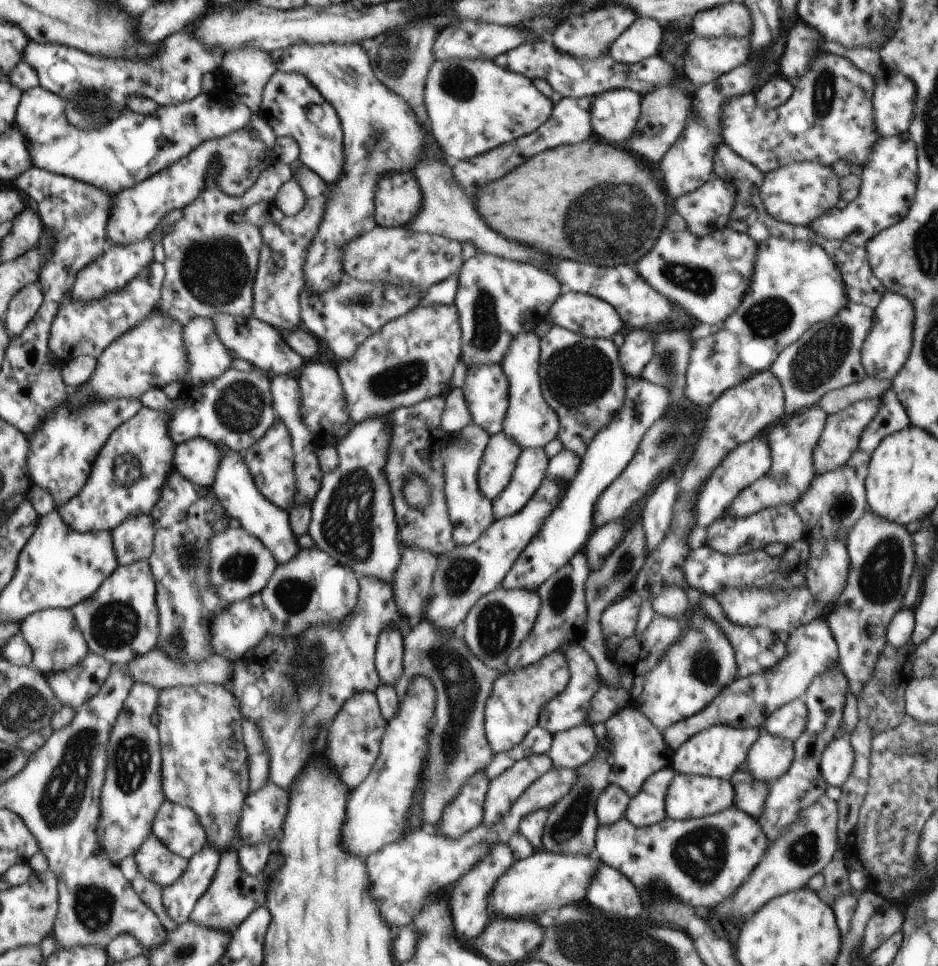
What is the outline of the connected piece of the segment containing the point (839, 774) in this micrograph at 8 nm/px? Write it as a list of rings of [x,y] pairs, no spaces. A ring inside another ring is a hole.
[[[837,735],[821,756],[821,775],[828,784],[841,787],[850,776],[854,761],[855,752],[848,736]]]

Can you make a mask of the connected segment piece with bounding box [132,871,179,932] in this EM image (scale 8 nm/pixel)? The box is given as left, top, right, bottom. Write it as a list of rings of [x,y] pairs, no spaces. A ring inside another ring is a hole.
[[[140,871],[132,881],[134,891],[139,894],[140,899],[156,914],[160,923],[168,932],[178,928],[177,922],[170,918],[163,905],[162,895],[163,887],[157,885],[157,882],[147,879]]]

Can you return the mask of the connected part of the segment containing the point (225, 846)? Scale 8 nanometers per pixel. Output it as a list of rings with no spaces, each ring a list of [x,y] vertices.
[[[217,684],[182,685],[160,690],[157,728],[160,730],[161,772],[165,798],[193,809],[205,827],[205,833],[222,854],[232,847],[237,836],[241,812],[250,793],[249,762],[242,740],[242,716],[240,702],[227,688]]]

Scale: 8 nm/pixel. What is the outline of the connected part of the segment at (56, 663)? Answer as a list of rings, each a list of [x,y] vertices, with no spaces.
[[[44,609],[27,616],[20,625],[20,632],[33,650],[33,663],[39,668],[43,676],[77,666],[90,652],[88,641],[70,609]]]

